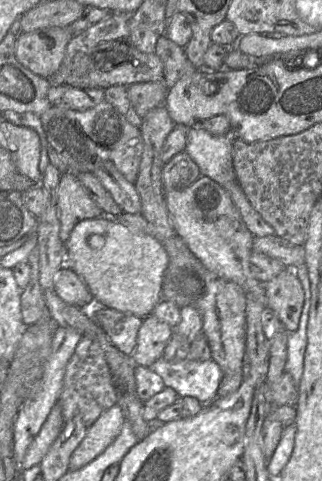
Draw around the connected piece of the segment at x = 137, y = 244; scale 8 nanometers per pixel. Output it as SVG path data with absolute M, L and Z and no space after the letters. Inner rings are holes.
M101 215L79 222L64 249L67 265L83 279L95 304L140 318L152 315L161 300L163 275L168 267L168 255L158 240Z

